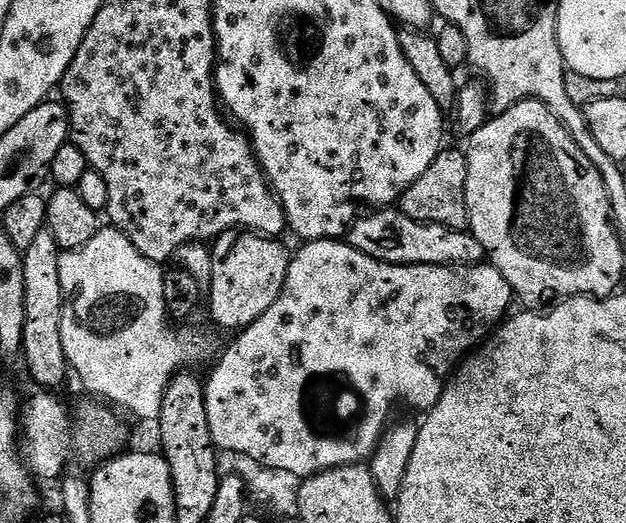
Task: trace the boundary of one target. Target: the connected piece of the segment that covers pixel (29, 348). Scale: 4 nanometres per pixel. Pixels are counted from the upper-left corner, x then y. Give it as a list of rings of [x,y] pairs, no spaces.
[[[47,229],[38,231],[34,243],[23,250],[26,271],[26,323],[22,361],[28,364],[28,373],[44,391],[59,390],[59,385],[70,377],[70,366],[62,347],[62,315],[66,294],[60,274],[60,244]]]

